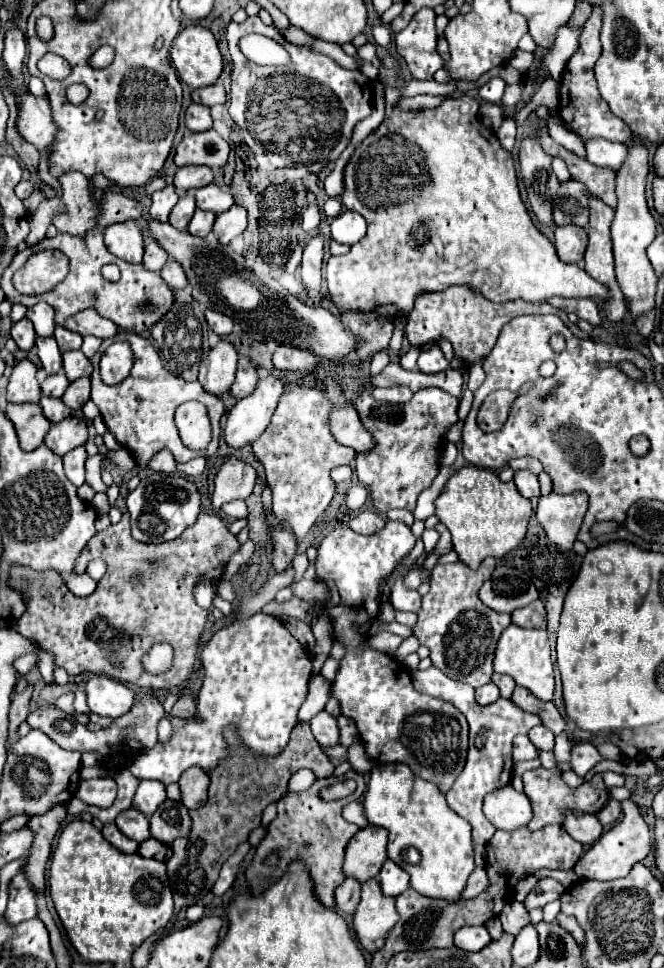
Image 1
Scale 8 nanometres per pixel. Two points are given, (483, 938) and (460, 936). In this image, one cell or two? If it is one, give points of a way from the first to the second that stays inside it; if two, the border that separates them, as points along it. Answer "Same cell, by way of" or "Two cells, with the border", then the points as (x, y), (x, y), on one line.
Same cell, by way of (470, 940)

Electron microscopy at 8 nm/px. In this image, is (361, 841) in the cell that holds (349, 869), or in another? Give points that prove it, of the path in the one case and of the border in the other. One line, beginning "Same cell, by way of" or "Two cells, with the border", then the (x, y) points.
Same cell, by way of (355, 855)

